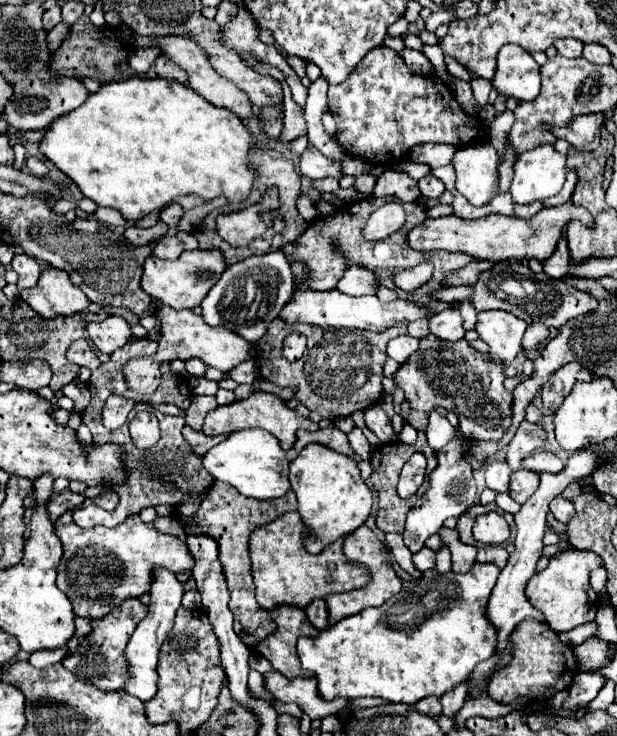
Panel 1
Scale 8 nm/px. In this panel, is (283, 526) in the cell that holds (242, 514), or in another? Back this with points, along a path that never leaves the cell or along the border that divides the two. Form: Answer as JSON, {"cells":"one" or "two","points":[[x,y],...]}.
{"cells":"two","points":[[258,602],[255,596],[254,578],[252,577],[249,550],[250,535],[256,529],[269,525],[272,521],[286,513],[297,512]]}

